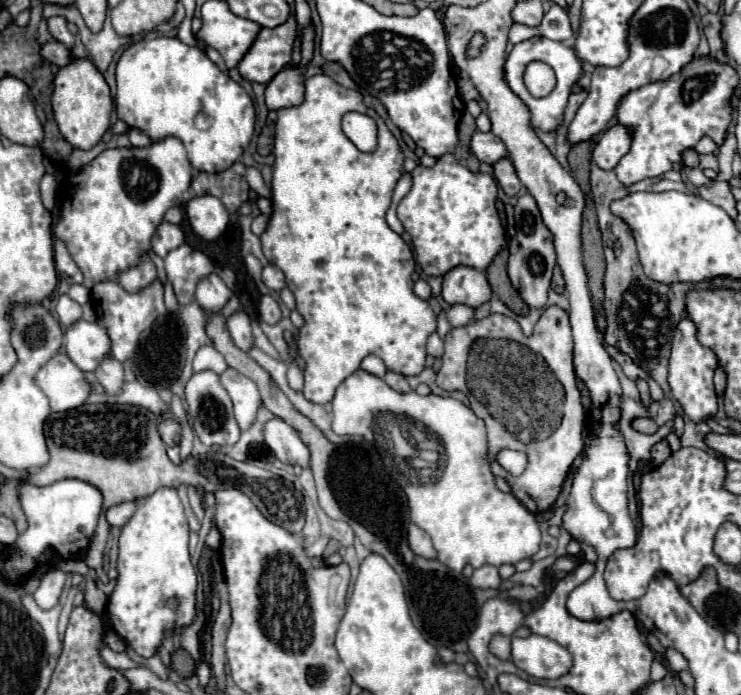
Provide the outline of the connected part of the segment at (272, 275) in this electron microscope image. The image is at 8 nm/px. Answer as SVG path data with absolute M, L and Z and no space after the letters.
M266 265L262 271L262 281L266 283L268 289L280 291L284 287L284 273L274 265Z

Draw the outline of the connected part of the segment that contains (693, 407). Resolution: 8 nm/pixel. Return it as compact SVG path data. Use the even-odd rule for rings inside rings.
M682 319L678 323L674 339L672 339L668 383L672 387L674 397L682 403L686 415L692 421L702 421L716 413L716 391L714 391L712 379L714 379L714 371L718 367L718 357L710 347L704 347L696 335L698 335L698 327L692 319Z

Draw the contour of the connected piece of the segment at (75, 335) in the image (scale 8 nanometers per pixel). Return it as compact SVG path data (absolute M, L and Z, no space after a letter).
M78 321L64 331L66 353L82 369L94 371L106 357L112 355L112 341L108 331L98 323Z

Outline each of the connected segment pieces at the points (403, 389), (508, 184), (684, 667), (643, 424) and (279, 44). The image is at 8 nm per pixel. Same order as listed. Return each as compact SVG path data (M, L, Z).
M386 371L384 381L386 381L392 389L396 389L396 391L400 391L400 393L408 393L408 391L410 391L410 385L408 385L408 381L406 381L406 377L404 377L402 373Z
M502 157L492 167L494 167L494 177L502 185L504 193L506 195L518 195L518 191L522 189L522 183L520 183L520 179L516 175L516 169L514 169L510 157Z
M666 649L666 659L668 659L668 665L674 673L678 671L688 671L688 661L682 653L676 653L676 649Z
M636 417L632 419L632 427L640 433L656 433L656 423L652 419L646 419L646 417Z
M290 13L288 19L278 27L262 27L252 47L238 63L240 75L248 81L268 83L284 65L290 63L296 29L298 25L294 13Z

